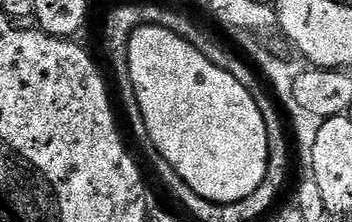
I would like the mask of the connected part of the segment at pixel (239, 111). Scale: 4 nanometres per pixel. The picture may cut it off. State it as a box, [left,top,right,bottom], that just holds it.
[128,25,268,205]

